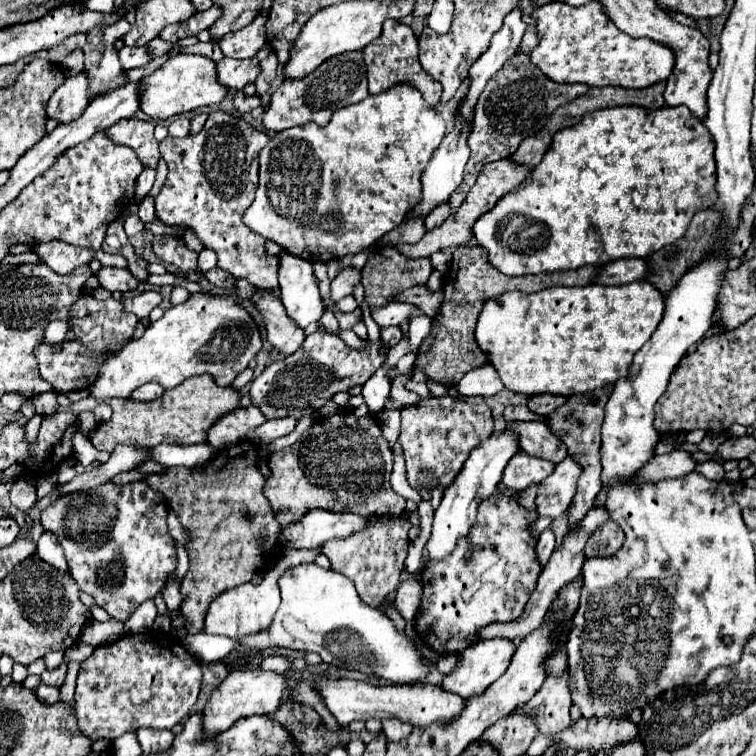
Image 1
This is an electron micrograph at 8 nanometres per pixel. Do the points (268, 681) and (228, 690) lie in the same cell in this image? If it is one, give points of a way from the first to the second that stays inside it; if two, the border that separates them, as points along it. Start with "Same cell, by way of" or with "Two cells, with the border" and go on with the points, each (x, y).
Same cell, by way of (250, 683)

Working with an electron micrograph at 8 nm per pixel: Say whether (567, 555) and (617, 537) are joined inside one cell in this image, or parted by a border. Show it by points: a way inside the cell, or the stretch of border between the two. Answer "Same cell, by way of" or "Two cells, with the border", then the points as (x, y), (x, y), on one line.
Two cells, with the border (586, 558), (583, 549), (585, 548), (585, 543), (589, 540), (590, 534), (593, 534), (601, 525), (604, 525), (605, 521), (610, 520)

